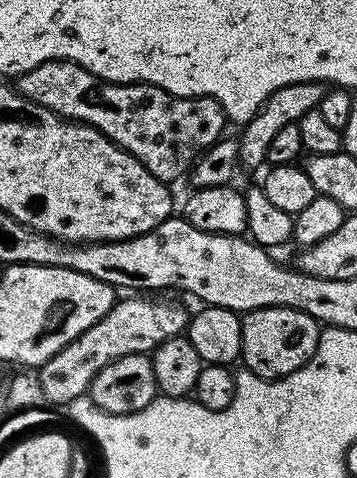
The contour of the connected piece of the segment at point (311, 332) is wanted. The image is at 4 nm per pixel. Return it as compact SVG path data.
M270 306L260 310L248 310L242 315L243 331L241 362L259 378L283 378L289 372L305 365L313 356L319 343L320 323L305 312L297 312L284 306Z

